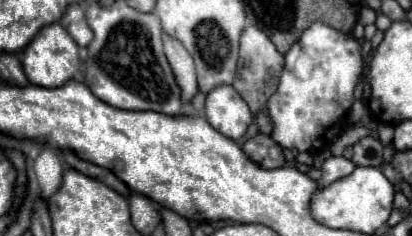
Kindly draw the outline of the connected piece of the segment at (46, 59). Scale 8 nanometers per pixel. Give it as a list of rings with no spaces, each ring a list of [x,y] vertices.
[[[47,25],[43,27],[37,37],[25,47],[21,55],[23,71],[27,73],[29,83],[39,87],[61,87],[67,81],[75,79],[81,71],[81,57],[79,57],[79,45],[69,37],[69,33],[59,25]]]

